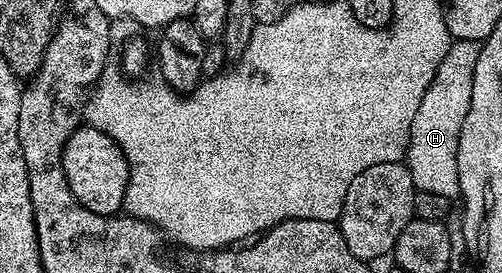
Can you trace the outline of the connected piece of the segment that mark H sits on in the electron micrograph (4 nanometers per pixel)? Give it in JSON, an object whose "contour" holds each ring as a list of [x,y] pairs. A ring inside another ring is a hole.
{"contour":[[[459,39],[450,42],[447,57],[439,61],[439,69],[419,101],[415,121],[411,121],[411,137],[403,160],[411,173],[411,181],[418,191],[435,193],[450,201],[461,193],[457,154],[459,153],[459,133],[463,121],[467,121],[467,109],[471,109],[471,85],[475,77],[475,61],[479,61],[481,43],[476,39]]]}

